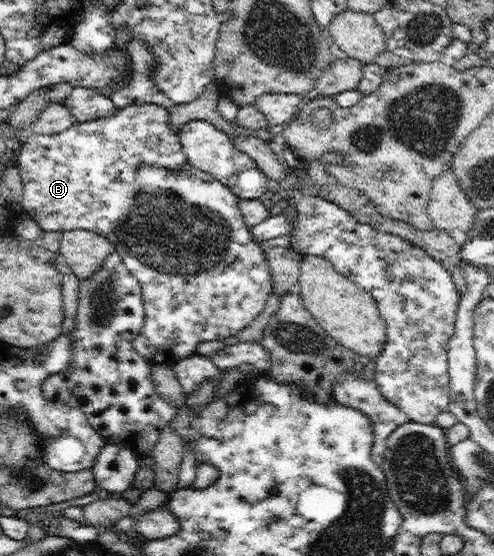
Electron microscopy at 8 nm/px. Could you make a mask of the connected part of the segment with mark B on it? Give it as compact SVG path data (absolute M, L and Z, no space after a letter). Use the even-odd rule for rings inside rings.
M155 103L134 104L118 109L107 118L95 119L89 122L73 123L72 127L57 134L34 134L22 143L16 155L16 167L19 170L24 194L22 209L44 232L65 232L74 229L92 231L102 235L114 246L115 252L122 259L123 266L138 281L144 302L144 328L133 341L133 346L142 357L152 365L173 366L180 359L186 359L197 353L197 347L202 341L220 341L237 335L240 330L252 324L264 309L266 299L273 291L270 267L267 263L265 251L254 239L251 227L245 222L238 207L239 197L226 184L214 179L213 175L194 167L184 155L177 131L169 128L169 111L162 105Z

